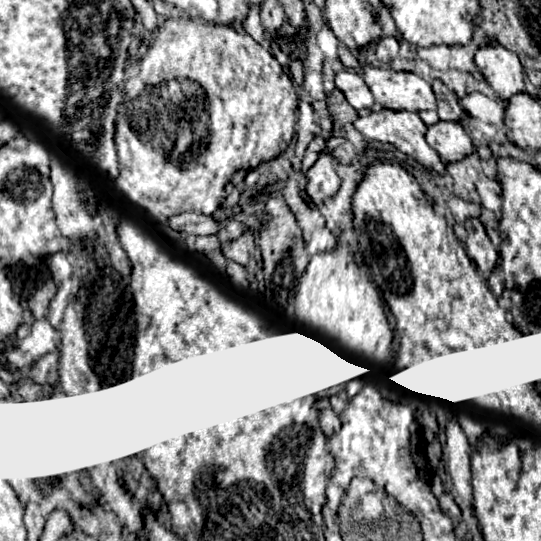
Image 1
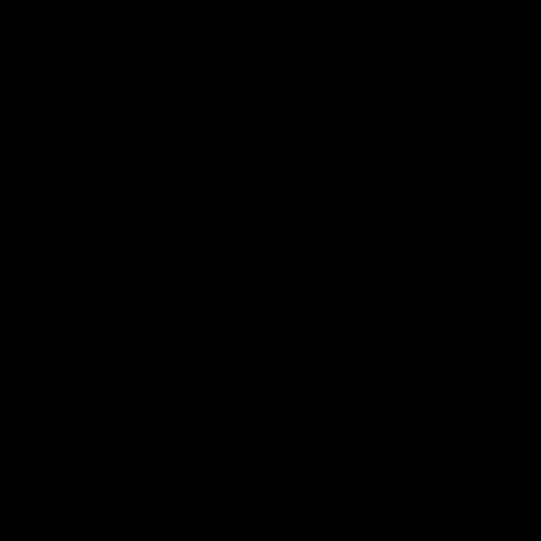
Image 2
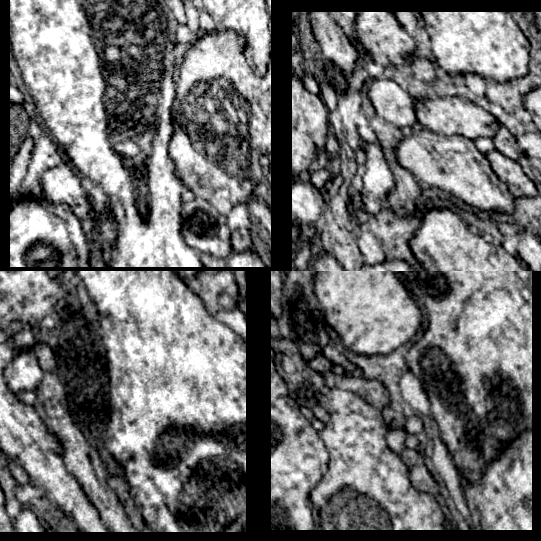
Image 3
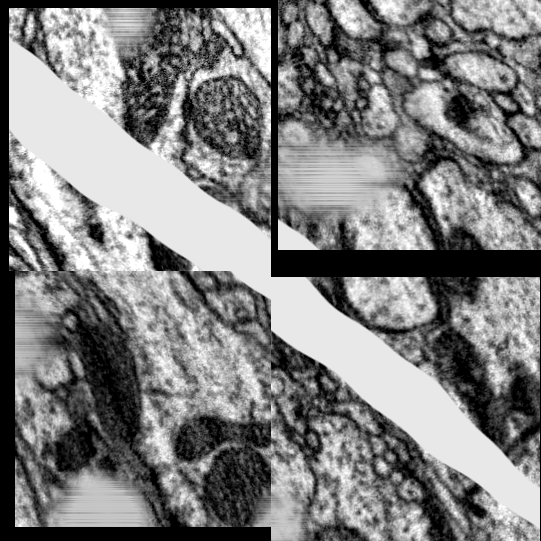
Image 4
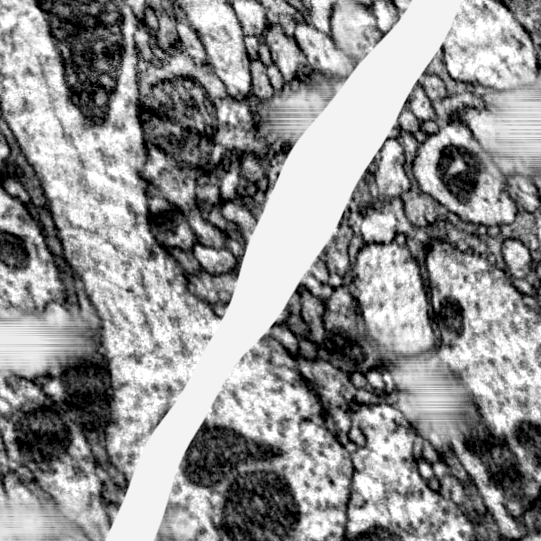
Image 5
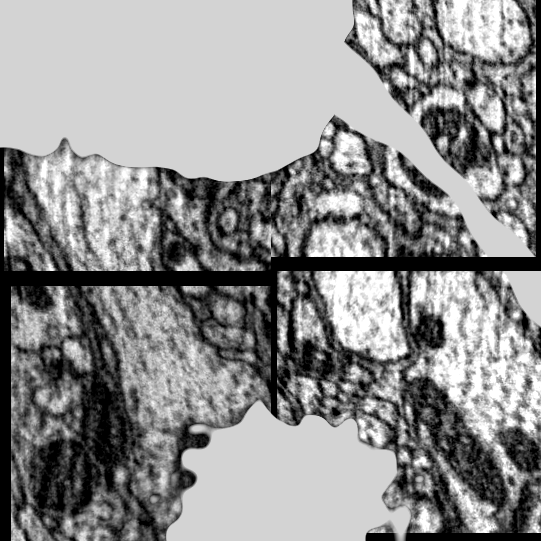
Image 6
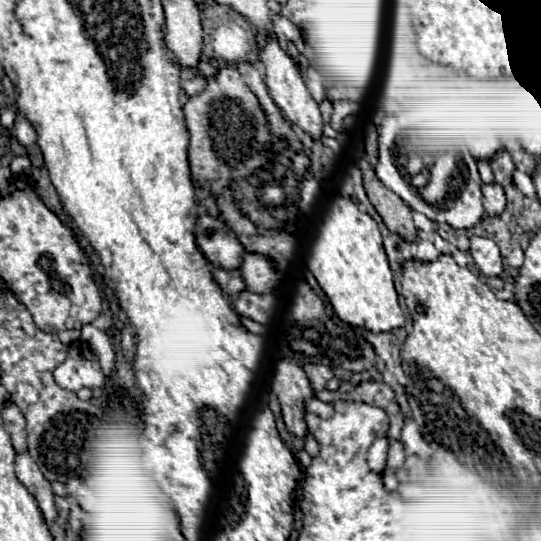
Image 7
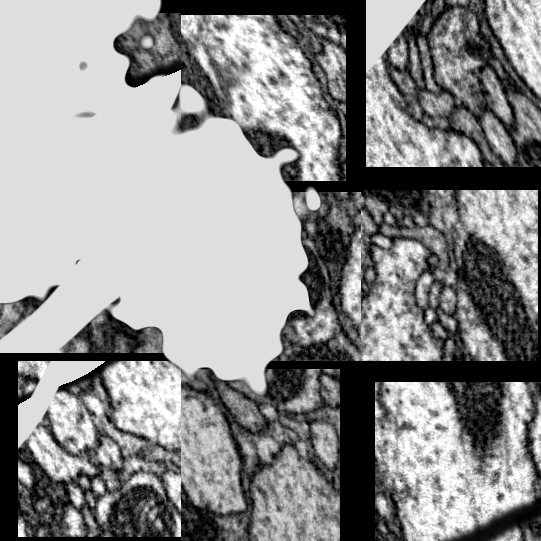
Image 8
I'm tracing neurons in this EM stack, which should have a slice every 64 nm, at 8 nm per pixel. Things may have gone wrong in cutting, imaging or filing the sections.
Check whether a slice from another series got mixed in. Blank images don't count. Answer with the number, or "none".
none

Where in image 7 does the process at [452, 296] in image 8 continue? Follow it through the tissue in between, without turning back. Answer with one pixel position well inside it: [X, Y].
[419, 469]

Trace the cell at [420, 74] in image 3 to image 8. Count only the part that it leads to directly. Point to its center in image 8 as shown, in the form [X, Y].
[110, 453]

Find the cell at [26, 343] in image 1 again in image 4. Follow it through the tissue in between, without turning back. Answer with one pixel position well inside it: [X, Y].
[55, 371]

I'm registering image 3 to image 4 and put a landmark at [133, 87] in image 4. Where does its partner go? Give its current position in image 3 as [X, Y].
[117, 97]

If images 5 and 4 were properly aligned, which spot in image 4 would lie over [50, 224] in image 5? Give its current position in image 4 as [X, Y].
[47, 260]

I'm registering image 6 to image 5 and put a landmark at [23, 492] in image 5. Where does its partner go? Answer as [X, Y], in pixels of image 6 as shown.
[42, 536]

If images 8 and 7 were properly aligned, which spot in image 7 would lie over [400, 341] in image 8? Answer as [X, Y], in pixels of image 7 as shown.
[359, 521]

